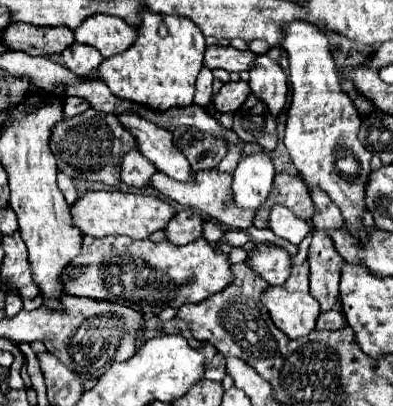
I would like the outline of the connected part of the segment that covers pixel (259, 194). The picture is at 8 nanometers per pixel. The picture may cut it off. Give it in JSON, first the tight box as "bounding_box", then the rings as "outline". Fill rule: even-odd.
{"bounding_box":[233,151,275,209],"outline":[[[267,151],[241,155],[233,171],[233,197],[241,209],[259,209],[273,185],[275,169]]]}

